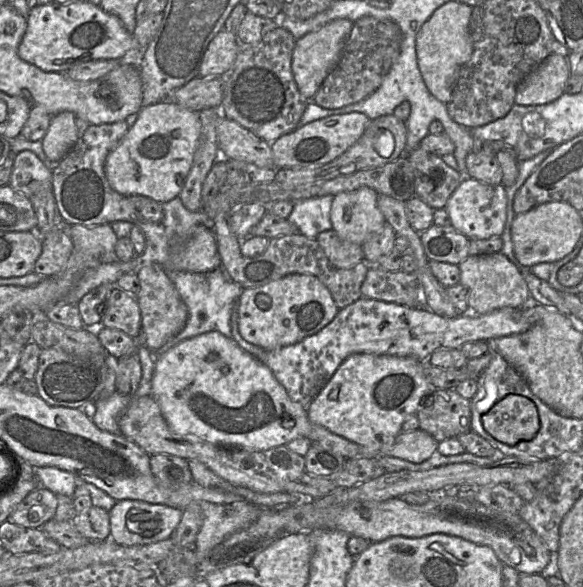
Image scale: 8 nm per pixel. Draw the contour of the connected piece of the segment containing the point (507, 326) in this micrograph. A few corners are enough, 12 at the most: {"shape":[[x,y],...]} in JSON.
{"shape":[[361,297],[316,334],[264,351],[307,407],[352,354],[427,361],[527,331],[524,308],[445,318]]}

